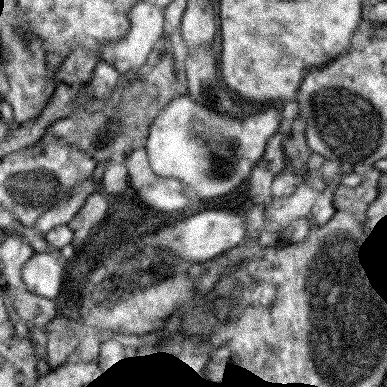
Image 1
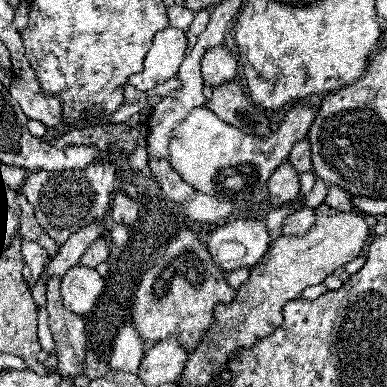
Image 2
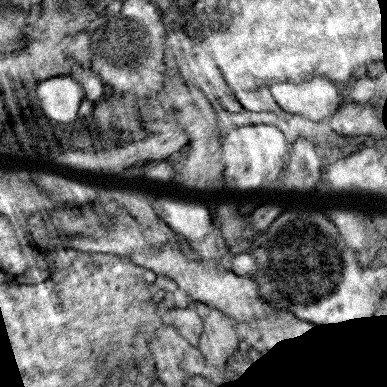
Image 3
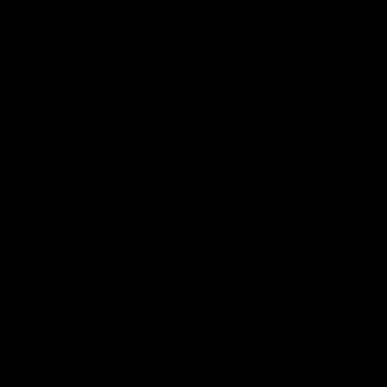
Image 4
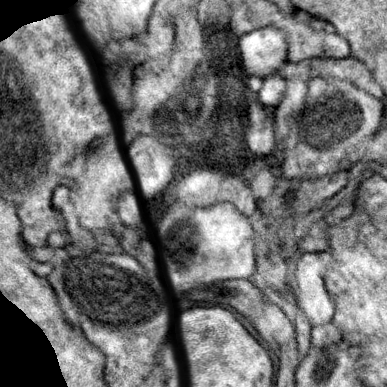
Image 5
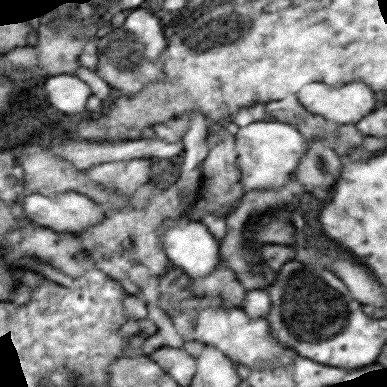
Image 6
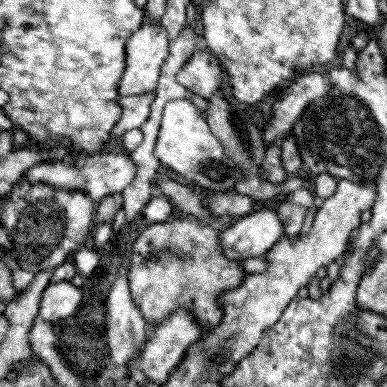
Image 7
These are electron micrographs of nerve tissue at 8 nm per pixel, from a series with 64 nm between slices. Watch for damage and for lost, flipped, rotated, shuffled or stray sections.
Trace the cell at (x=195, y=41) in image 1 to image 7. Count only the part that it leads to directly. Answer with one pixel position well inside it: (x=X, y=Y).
(x=203, y=75)

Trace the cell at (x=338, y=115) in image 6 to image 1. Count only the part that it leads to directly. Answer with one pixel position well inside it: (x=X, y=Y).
(x=147, y=23)

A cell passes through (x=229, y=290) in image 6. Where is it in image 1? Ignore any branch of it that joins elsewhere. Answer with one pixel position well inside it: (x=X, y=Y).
(x=282, y=186)

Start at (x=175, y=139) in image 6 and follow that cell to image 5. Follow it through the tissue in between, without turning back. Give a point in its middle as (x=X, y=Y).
(x=260, y=142)

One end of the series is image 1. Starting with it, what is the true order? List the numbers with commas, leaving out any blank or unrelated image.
1, 5, 2, 7, 3, 6

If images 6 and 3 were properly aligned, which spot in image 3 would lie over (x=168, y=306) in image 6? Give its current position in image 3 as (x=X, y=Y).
(x=172, y=269)

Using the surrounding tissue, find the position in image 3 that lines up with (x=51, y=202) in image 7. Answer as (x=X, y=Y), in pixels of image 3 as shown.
(x=152, y=49)

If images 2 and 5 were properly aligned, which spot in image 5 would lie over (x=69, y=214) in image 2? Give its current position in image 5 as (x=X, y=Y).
(x=319, y=107)

